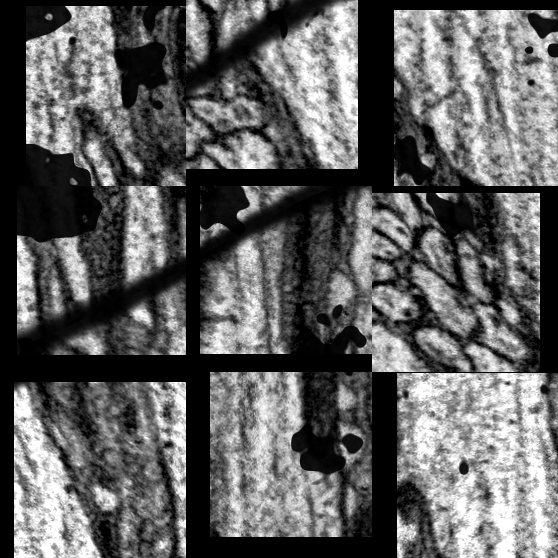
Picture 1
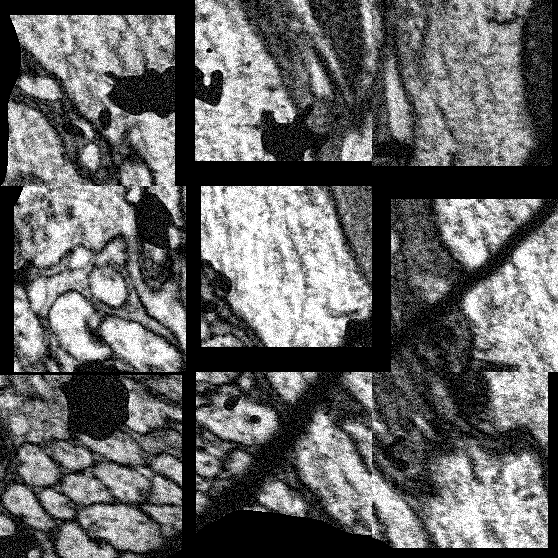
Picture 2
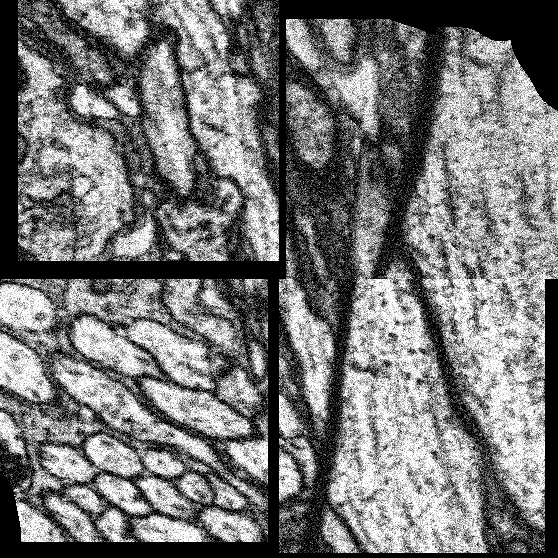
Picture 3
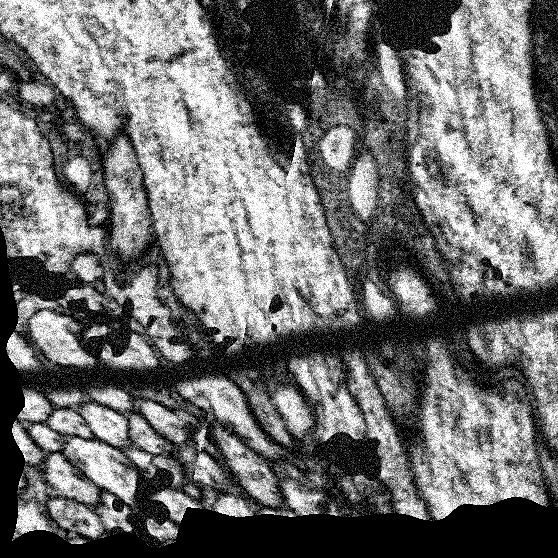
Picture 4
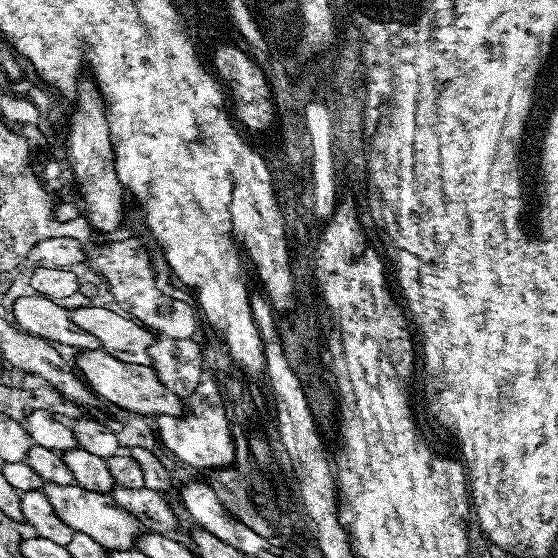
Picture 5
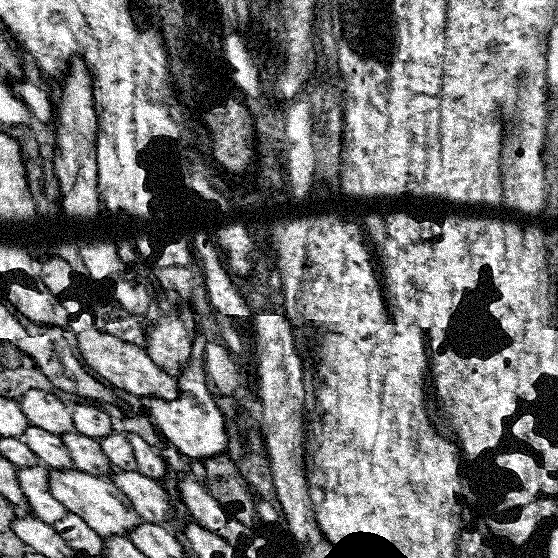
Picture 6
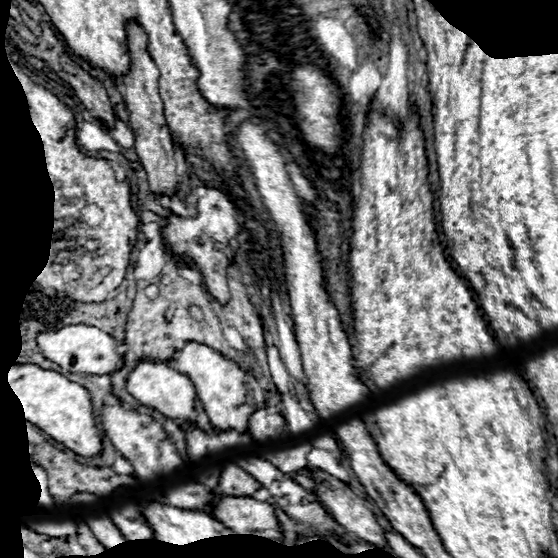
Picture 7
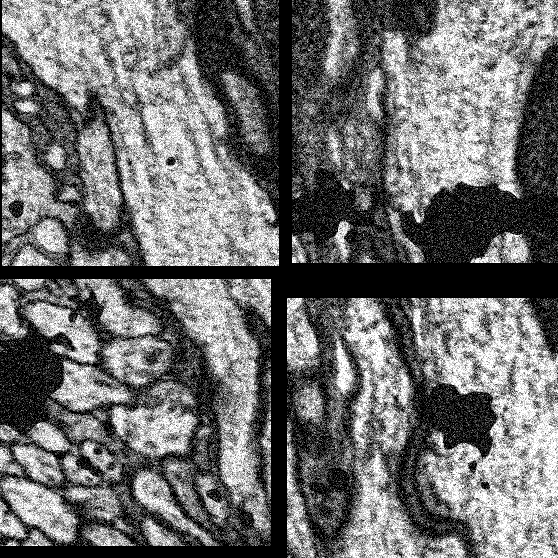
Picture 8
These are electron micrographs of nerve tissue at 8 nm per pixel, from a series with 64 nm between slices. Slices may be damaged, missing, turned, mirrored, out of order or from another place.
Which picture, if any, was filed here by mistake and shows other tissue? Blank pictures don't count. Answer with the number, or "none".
none

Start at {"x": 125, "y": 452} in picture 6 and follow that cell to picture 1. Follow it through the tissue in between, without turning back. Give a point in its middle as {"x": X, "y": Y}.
{"x": 383, "y": 248}

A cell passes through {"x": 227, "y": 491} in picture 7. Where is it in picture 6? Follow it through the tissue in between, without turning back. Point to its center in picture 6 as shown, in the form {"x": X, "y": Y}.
{"x": 150, "y": 465}

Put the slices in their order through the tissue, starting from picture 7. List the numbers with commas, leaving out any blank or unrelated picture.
7, 3, 6, 5, 8, 4, 2, 1

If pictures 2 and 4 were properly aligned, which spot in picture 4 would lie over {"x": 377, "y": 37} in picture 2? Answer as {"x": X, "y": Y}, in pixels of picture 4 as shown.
{"x": 371, "y": 27}

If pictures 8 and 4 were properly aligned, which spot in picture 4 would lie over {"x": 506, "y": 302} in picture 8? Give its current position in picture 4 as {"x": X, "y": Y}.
{"x": 541, "y": 195}

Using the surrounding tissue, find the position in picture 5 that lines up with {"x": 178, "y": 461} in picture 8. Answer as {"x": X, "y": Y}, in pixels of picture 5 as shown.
{"x": 211, "y": 464}

